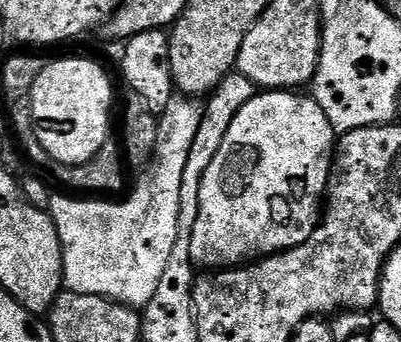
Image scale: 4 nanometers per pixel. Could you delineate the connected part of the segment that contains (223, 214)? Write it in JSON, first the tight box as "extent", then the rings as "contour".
{"extent":[191,90,335,272],"contour":[[[288,90],[254,93],[252,100],[243,104],[243,108],[239,108],[235,120],[231,120],[231,128],[227,128],[223,136],[223,144],[219,144],[219,152],[215,155],[215,160],[211,160],[207,172],[203,172],[203,188],[199,188],[199,217],[196,218],[195,228],[191,232],[191,260],[194,267],[205,272],[216,272],[248,266],[270,254],[281,254],[284,250],[295,248],[307,241],[313,234],[319,221],[319,207],[329,188],[329,170],[333,167],[335,153],[335,131],[327,120],[323,108],[319,108],[317,101],[311,96],[305,95],[304,98],[301,94],[304,93]]]}

